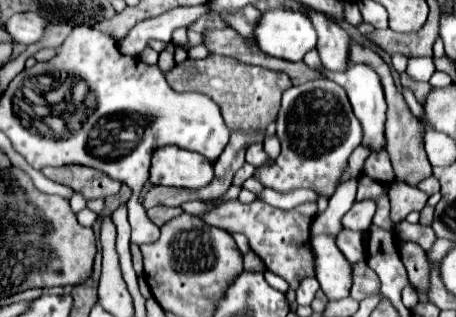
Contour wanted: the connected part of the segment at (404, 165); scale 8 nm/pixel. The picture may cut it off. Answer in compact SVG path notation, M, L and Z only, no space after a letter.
M356 41L350 43L350 51L348 51L348 63L350 65L356 65L356 63L364 63L368 67L372 67L378 77L380 77L380 83L382 83L382 89L384 89L384 95L386 95L386 103L388 103L388 121L386 121L386 141L388 141L388 153L390 153L390 161L392 161L392 167L394 167L394 173L398 179L404 179L404 183L410 183L410 185L416 185L420 179L432 175L432 167L430 167L430 161L426 157L426 151L424 151L424 131L418 123L418 119L410 113L406 101L402 99L402 93L396 89L394 85L394 79L390 75L390 69L388 65L382 61L382 57L378 53L374 53L372 49L368 47L362 47L358 45Z

